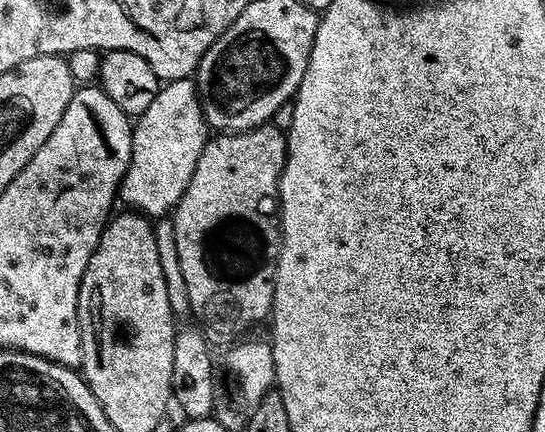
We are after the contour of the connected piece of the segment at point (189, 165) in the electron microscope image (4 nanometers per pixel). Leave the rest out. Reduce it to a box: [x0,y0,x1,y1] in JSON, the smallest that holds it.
[119,77,207,216]

